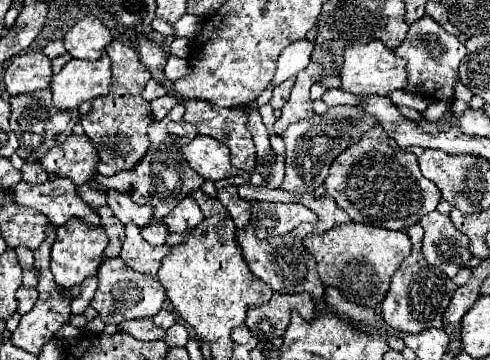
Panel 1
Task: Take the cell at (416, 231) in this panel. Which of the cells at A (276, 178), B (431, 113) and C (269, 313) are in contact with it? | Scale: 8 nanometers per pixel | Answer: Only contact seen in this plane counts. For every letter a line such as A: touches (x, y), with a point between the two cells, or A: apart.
A: apart
B: apart
C: apart

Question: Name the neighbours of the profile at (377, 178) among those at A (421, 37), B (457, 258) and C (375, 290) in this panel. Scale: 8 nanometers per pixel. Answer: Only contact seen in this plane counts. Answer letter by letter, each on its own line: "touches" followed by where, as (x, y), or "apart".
A: apart
B: touches (425, 214)
C: touches (379, 226)

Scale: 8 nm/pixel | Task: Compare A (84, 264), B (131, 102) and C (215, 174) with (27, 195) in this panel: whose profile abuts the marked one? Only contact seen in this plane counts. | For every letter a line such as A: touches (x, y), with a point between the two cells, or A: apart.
A: touches (79, 219)
B: apart
C: apart

